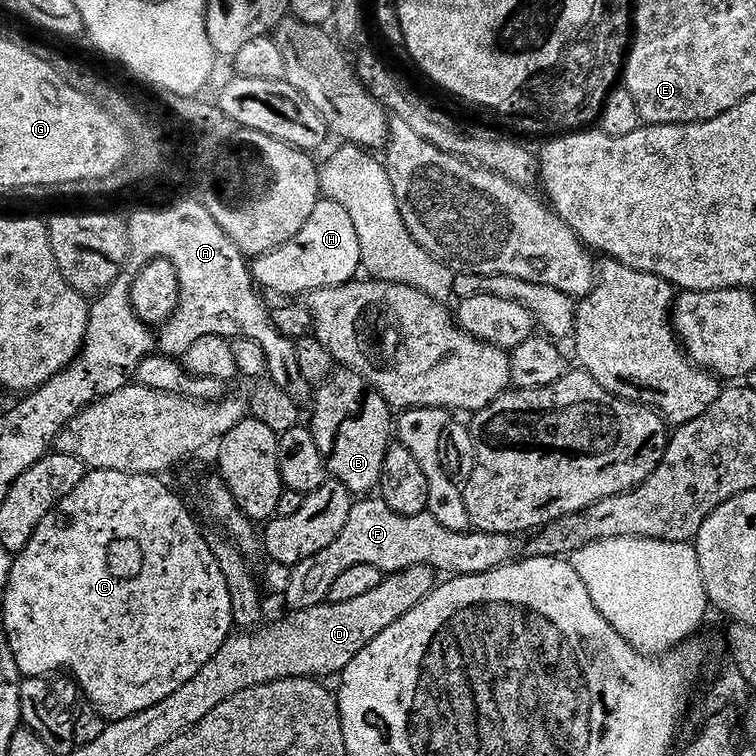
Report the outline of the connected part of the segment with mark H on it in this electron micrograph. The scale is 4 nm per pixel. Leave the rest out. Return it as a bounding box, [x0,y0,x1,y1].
[250,199,362,298]

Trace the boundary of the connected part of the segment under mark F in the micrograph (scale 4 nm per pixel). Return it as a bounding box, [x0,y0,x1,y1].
[284,498,521,612]

